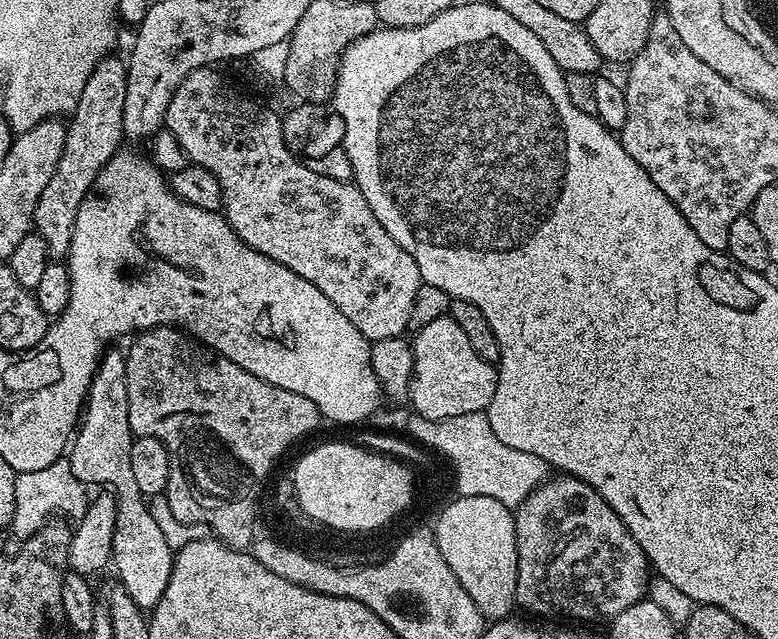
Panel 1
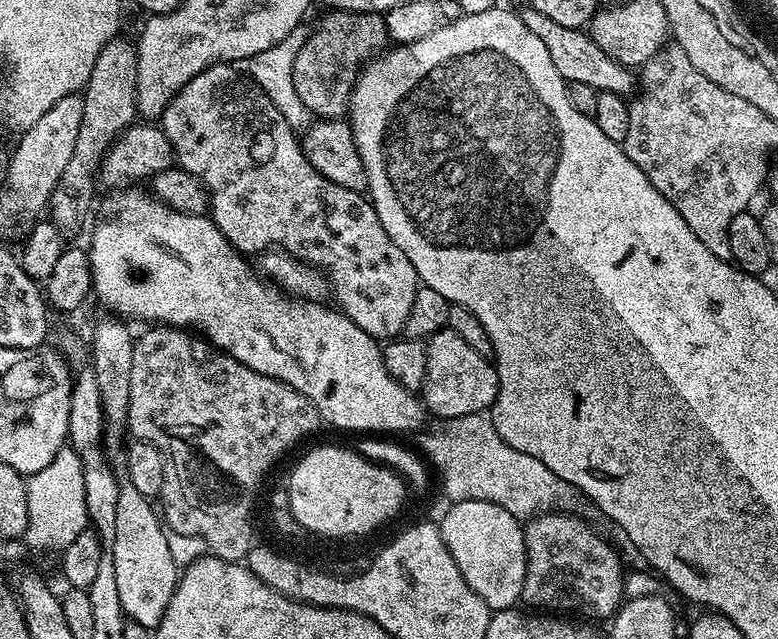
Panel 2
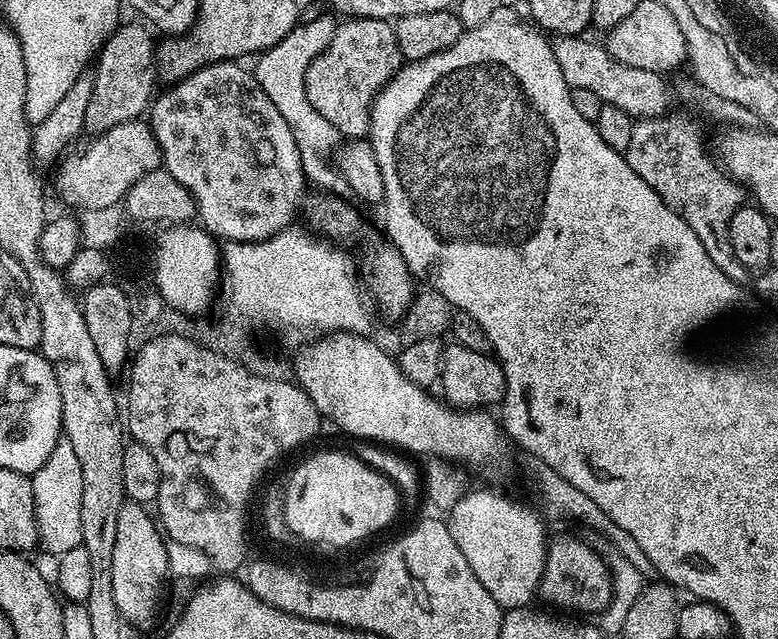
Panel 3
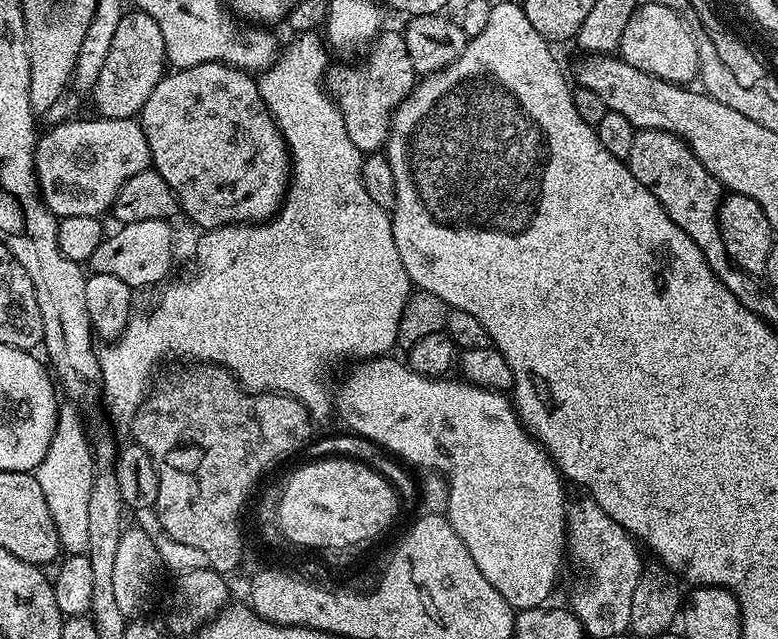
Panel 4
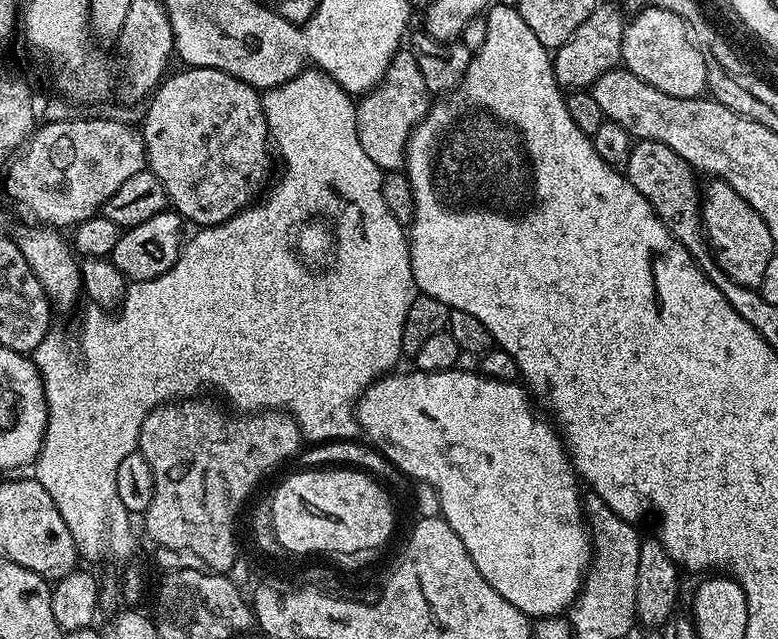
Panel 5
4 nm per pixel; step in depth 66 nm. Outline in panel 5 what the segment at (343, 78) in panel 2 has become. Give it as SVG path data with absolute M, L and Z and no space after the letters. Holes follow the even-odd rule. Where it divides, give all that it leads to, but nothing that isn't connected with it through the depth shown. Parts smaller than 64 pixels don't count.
M415 51L397 52L384 79L371 92L359 97L356 104L356 125L362 150L366 150L369 158L382 170L403 169L404 147L408 145L412 129L418 127L429 107L430 93L426 78L422 78Z

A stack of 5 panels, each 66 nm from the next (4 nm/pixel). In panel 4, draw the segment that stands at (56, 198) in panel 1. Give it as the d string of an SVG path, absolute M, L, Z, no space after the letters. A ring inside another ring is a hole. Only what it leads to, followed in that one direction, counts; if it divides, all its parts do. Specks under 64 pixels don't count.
M125 11L122 22L118 22L118 31L110 42L110 50L98 74L98 82L90 93L91 99L96 99L96 108L100 111L97 113L103 118L131 120L139 117L146 98L150 98L150 90L158 86L165 74L166 53L158 22L154 22L154 18L145 12Z

